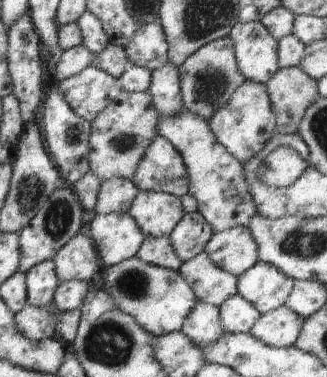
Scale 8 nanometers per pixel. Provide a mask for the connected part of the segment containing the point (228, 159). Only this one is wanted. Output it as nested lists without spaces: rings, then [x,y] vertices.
[[[183,109],[178,114],[172,114],[172,116],[160,116],[158,135],[164,136],[180,154],[182,154],[182,160],[186,164],[186,170],[188,170],[188,178],[190,178],[188,186],[188,195],[192,198],[196,198],[197,212],[209,223],[212,228],[212,233],[217,234],[224,230],[235,228],[236,226],[248,227],[250,218],[257,212],[254,200],[250,192],[248,192],[248,184],[246,178],[244,178],[243,163],[240,160],[236,160],[234,156],[214,136],[214,132],[210,130],[208,126],[209,120],[200,118],[198,114],[194,114],[190,110]]]

